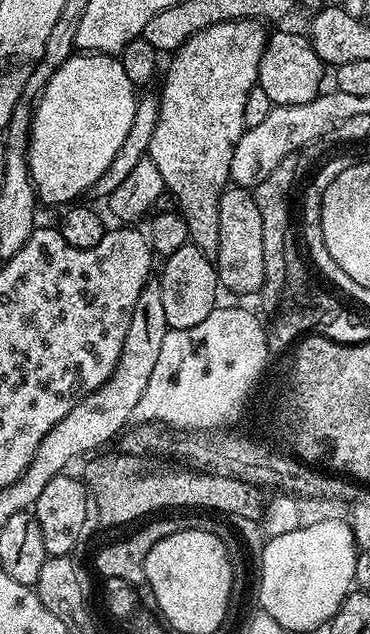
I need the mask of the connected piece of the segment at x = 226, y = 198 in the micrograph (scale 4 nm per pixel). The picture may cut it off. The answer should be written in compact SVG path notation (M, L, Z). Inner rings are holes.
M237 186L225 188L218 202L218 250L214 257L219 287L232 292L259 293L264 287L266 270L262 246L262 217L253 193Z

